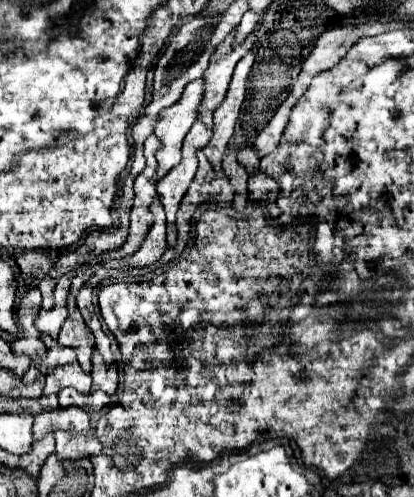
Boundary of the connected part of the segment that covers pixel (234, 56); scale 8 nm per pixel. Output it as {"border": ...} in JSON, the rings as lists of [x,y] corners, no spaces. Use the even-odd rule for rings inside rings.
{"border":[[[262,17],[258,19],[256,29],[246,37],[246,41],[242,45],[236,45],[236,47],[232,45],[236,31],[232,31],[222,41],[222,45],[218,45],[214,57],[210,57],[212,59],[210,61],[210,67],[204,73],[204,77],[206,77],[206,89],[204,89],[202,113],[200,113],[200,119],[206,121],[206,125],[212,125],[212,115],[218,109],[218,105],[222,105],[222,101],[226,97],[226,91],[228,91],[228,85],[230,85],[232,73],[234,73],[234,67],[252,49],[260,25],[262,25]]]}

